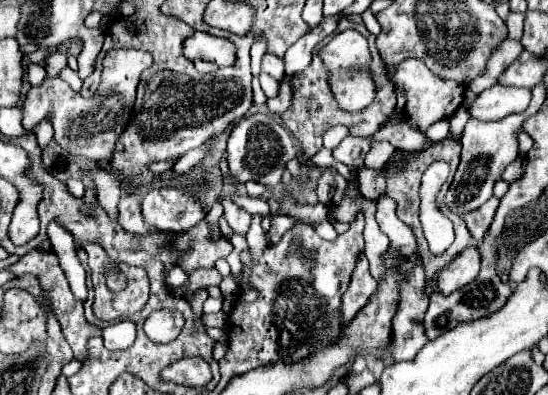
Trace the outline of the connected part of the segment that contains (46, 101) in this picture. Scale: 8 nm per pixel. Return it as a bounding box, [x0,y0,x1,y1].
[23,49,151,161]

